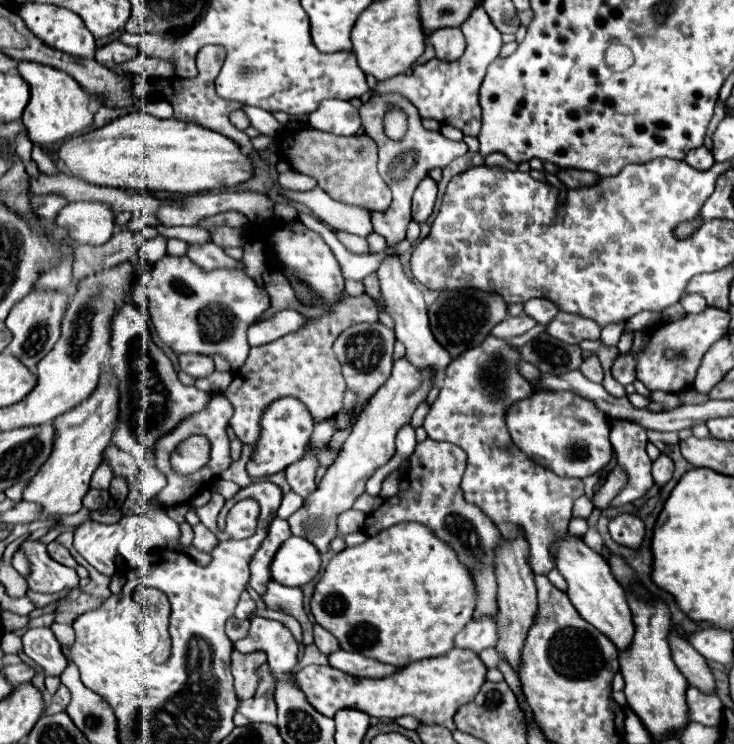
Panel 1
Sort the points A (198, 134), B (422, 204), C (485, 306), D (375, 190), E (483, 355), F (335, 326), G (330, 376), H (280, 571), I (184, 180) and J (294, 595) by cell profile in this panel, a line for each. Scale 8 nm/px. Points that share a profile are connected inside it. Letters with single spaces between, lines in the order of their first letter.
A I
B
C
D
E
F G
H
J

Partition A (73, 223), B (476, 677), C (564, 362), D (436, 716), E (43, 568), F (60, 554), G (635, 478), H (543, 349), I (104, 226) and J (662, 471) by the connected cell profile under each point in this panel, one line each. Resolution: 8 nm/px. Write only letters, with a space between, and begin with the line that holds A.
A I
B D
C H
E
F
G
J

